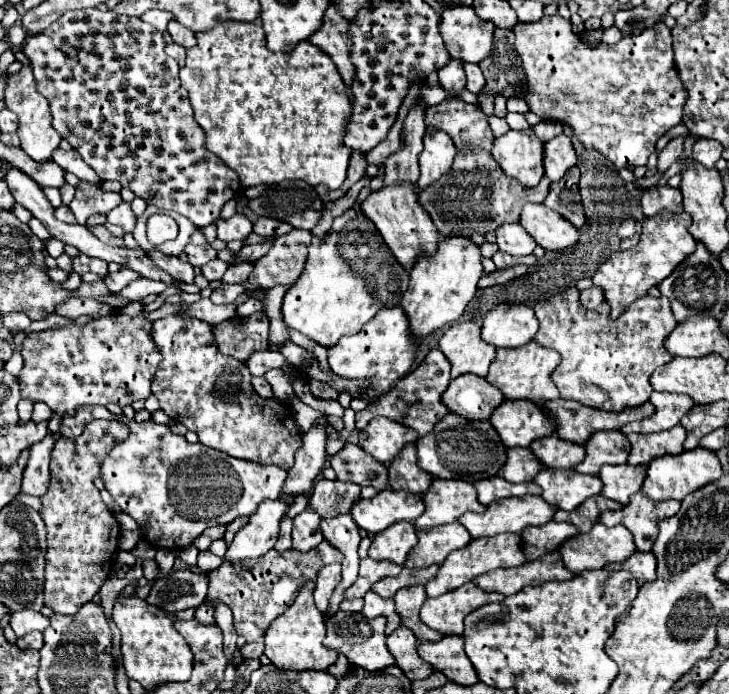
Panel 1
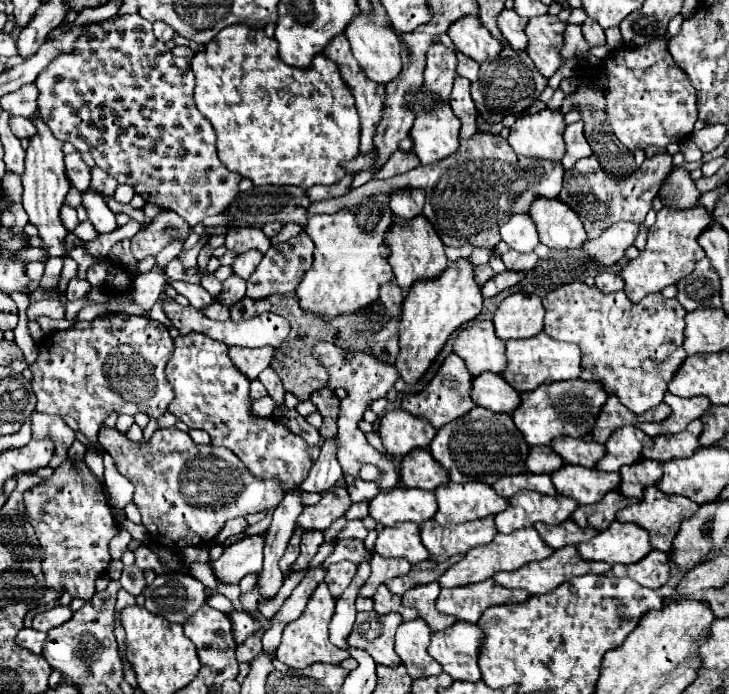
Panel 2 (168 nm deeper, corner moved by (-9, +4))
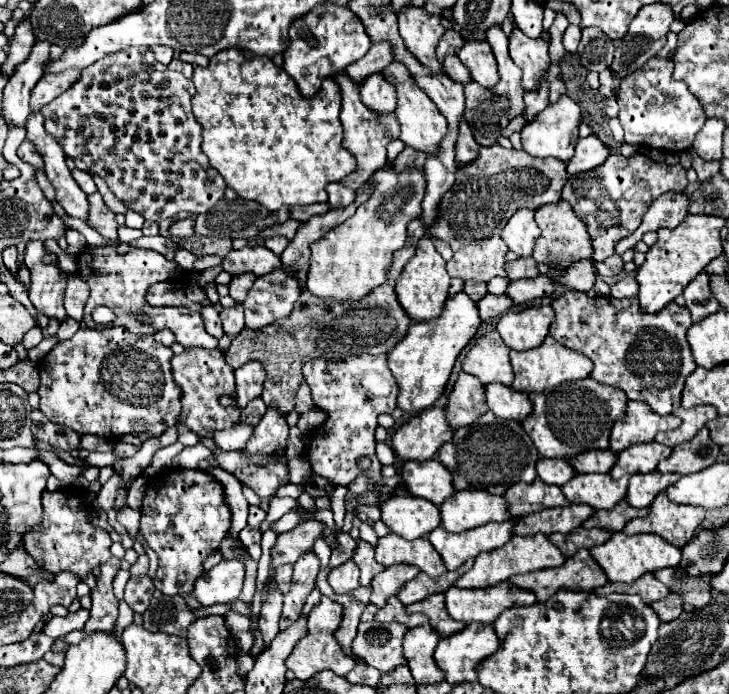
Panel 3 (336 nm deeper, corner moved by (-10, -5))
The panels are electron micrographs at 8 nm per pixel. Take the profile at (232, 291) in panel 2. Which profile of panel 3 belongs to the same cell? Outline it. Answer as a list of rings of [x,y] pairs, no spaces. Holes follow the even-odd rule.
[[[235,304],[233,308],[223,308],[221,310],[221,320],[223,320],[225,334],[233,340],[243,330],[243,306]]]

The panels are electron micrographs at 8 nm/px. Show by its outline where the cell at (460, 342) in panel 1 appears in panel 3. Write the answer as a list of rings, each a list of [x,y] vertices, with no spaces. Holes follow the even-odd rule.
[[[491,330],[477,338],[475,346],[469,350],[467,358],[463,360],[463,370],[475,378],[479,378],[483,384],[505,384],[511,386],[513,382],[513,370],[509,362],[509,352],[501,340],[501,336]]]

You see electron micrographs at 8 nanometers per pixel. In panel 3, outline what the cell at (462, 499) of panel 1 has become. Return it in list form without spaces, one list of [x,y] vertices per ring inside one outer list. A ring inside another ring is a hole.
[[[461,490],[455,492],[451,498],[447,498],[441,506],[441,524],[447,532],[463,532],[477,526],[483,526],[487,522],[505,522],[511,516],[507,516],[507,502],[503,496],[493,496],[483,490]]]

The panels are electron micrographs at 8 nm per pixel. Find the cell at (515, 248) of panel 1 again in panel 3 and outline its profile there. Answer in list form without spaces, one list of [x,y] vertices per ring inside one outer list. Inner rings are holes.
[[[523,208],[515,212],[515,216],[511,216],[507,226],[503,228],[501,236],[509,250],[513,250],[519,256],[531,256],[533,246],[541,236],[541,230],[533,218],[533,210]]]

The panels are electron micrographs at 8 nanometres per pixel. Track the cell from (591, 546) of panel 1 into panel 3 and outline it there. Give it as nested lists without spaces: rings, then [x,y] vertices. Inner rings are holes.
[[[615,532],[607,544],[591,548],[591,556],[605,570],[609,582],[631,584],[633,580],[637,580],[639,576],[643,576],[647,572],[653,572],[653,570],[659,570],[659,568],[667,568],[667,566],[669,568],[679,566],[681,550],[675,548],[673,544],[667,544],[667,540],[663,540],[661,536],[655,536],[655,534],[627,536],[623,532]]]

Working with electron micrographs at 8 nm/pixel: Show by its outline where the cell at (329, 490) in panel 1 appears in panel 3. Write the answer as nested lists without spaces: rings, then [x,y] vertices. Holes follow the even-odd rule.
[[[309,520],[305,524],[299,524],[291,532],[279,534],[275,546],[271,548],[271,566],[279,568],[283,564],[295,564],[301,554],[313,548],[313,542],[321,534],[321,528],[321,522]]]

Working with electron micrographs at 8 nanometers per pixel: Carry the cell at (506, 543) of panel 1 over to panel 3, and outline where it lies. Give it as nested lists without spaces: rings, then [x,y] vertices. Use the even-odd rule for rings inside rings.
[[[535,534],[535,536],[515,536],[513,540],[509,540],[505,546],[501,546],[499,550],[491,550],[487,554],[479,554],[475,558],[475,566],[465,572],[455,586],[459,588],[485,588],[485,586],[493,586],[499,584],[499,580],[507,580],[513,574],[523,574],[523,572],[533,572],[533,570],[543,570],[549,566],[561,566],[565,562],[565,556],[559,552],[559,548],[555,548],[547,536],[543,534]]]

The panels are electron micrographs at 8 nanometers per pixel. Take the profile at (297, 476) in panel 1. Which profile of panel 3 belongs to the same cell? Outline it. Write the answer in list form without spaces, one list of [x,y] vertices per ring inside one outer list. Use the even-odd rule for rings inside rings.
[[[271,580],[271,596],[267,596],[267,602],[263,602],[263,610],[261,610],[261,618],[259,618],[259,630],[263,634],[263,644],[265,648],[269,648],[271,640],[277,636],[279,632],[279,616],[281,616],[281,604],[283,604],[283,596],[277,592],[275,582]]]

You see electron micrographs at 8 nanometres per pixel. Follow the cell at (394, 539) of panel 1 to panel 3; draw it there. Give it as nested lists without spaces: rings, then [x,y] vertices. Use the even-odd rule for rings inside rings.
[[[393,532],[387,534],[385,538],[379,538],[379,544],[375,548],[375,560],[383,566],[413,564],[431,578],[439,578],[441,574],[447,572],[439,552],[435,552],[427,538],[417,538],[409,542]]]

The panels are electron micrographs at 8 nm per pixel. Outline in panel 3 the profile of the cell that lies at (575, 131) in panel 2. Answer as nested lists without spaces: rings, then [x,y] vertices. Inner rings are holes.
[[[597,136],[581,138],[575,146],[575,156],[567,162],[567,172],[579,174],[587,172],[589,168],[597,168],[607,160],[607,154],[611,154],[609,148]]]

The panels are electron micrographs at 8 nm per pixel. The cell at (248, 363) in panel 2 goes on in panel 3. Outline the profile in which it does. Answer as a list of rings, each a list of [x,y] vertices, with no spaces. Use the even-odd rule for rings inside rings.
[[[249,362],[241,368],[235,370],[235,396],[233,398],[225,398],[225,402],[221,402],[223,406],[237,406],[237,408],[245,408],[249,400],[261,396],[263,390],[263,380],[265,380],[265,372],[263,366],[259,362]]]

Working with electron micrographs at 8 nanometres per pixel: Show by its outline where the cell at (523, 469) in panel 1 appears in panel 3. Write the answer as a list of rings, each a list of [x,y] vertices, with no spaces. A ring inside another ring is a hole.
[[[539,460],[537,462],[537,474],[545,484],[555,484],[555,486],[563,486],[565,482],[569,482],[577,472],[571,470],[569,460]]]

